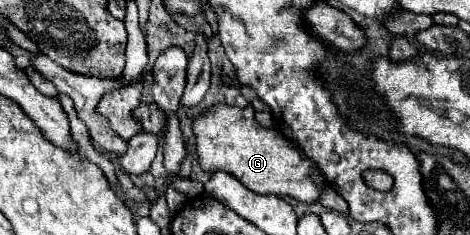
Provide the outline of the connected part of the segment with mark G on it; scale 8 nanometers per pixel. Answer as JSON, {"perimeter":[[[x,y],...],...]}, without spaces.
{"perimeter":[[[216,103],[194,119],[192,133],[196,137],[196,153],[202,171],[230,173],[254,193],[290,195],[298,201],[312,203],[320,197],[320,191],[326,185],[320,169],[304,157],[294,141],[288,141],[276,129],[264,129],[256,123],[252,107],[240,109]]]}

